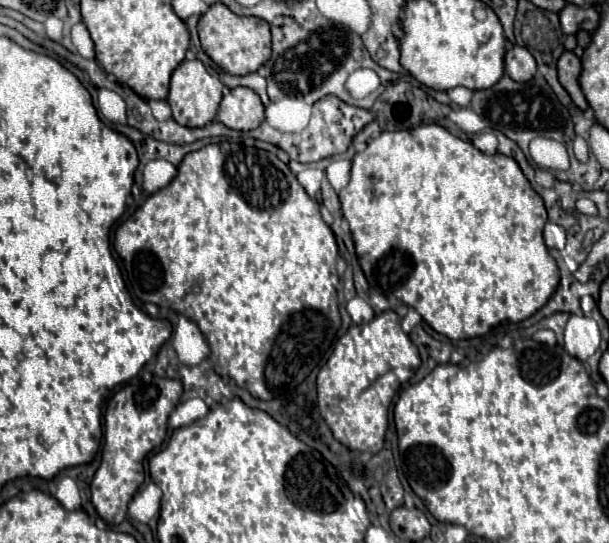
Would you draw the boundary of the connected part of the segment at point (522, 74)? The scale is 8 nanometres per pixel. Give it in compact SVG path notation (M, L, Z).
M515 46L505 54L505 72L517 82L529 82L537 72L537 62L527 48Z

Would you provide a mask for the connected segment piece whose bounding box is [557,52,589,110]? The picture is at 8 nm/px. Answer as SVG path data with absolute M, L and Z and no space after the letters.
M563 52L563 56L557 62L557 70L559 70L559 82L569 92L569 96L573 98L573 102L581 110L587 110L589 104L587 104L587 100L583 96L583 90L581 90L581 84L579 84L581 60L573 52Z

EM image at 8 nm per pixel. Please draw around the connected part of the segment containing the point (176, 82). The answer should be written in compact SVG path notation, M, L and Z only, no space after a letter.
M185 60L177 66L177 70L171 76L171 90L167 96L167 102L173 110L173 120L187 128L199 128L211 122L217 114L219 102L221 102L223 84L219 80L219 74L211 68L207 68L201 60Z

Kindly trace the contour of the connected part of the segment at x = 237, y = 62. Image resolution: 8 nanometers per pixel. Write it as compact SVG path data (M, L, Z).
M213 4L199 20L199 40L203 52L225 72L235 76L245 76L255 72L271 56L271 32L269 24L253 16L237 16L225 4Z

